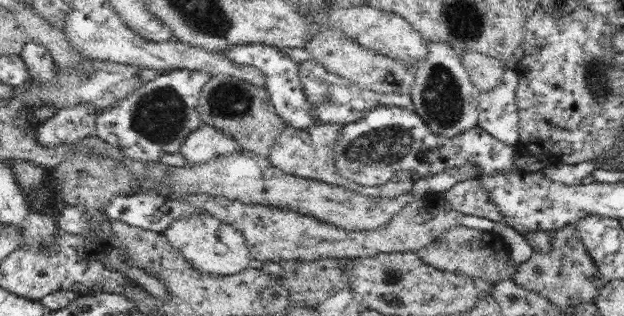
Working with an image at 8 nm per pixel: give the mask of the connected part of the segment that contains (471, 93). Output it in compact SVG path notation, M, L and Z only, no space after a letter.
M429 42L427 56L416 64L415 81L410 87L413 109L432 133L445 138L456 137L478 125L480 92L472 84L460 56L460 52L447 43Z

